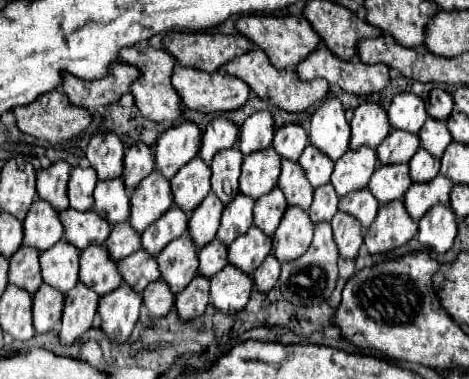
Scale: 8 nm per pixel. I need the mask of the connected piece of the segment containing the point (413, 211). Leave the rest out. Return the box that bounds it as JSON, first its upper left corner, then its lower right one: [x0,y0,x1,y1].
[405,176,453,222]

